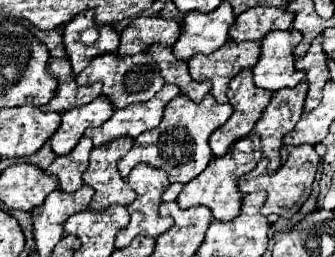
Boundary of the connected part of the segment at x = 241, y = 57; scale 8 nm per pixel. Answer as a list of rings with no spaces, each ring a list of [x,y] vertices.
[[[227,42],[211,54],[193,56],[187,66],[189,74],[197,82],[211,82],[213,98],[223,104],[227,102],[229,80],[245,68],[253,68],[259,58],[259,42]]]

